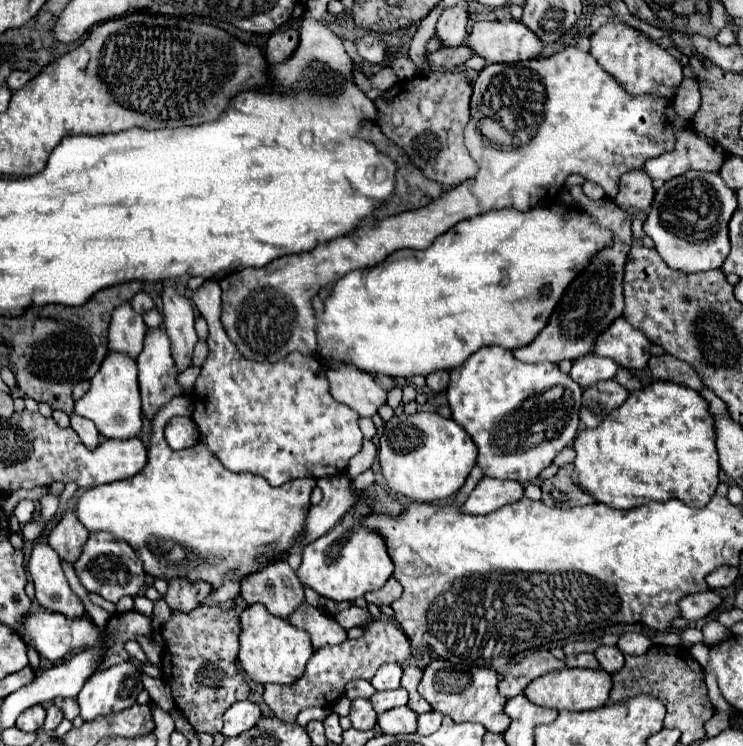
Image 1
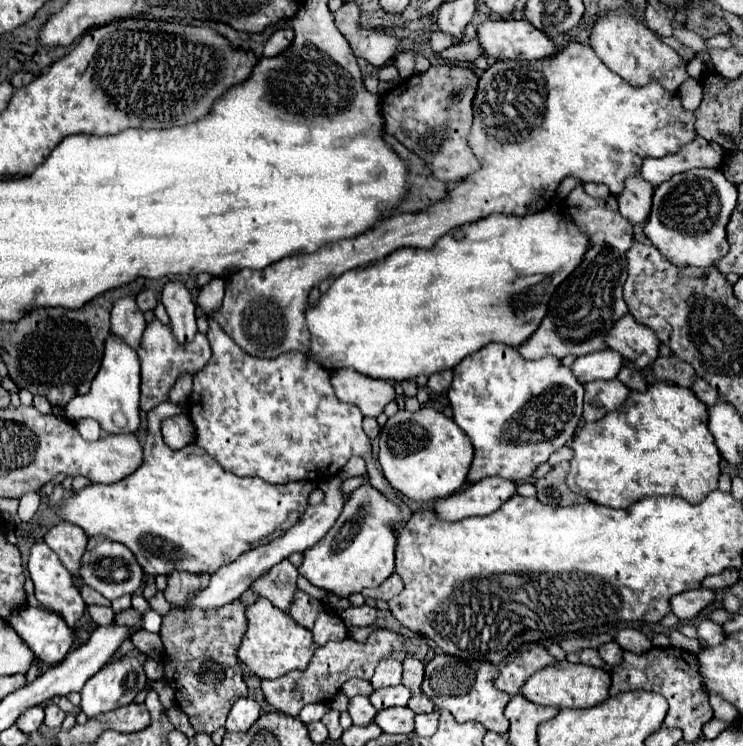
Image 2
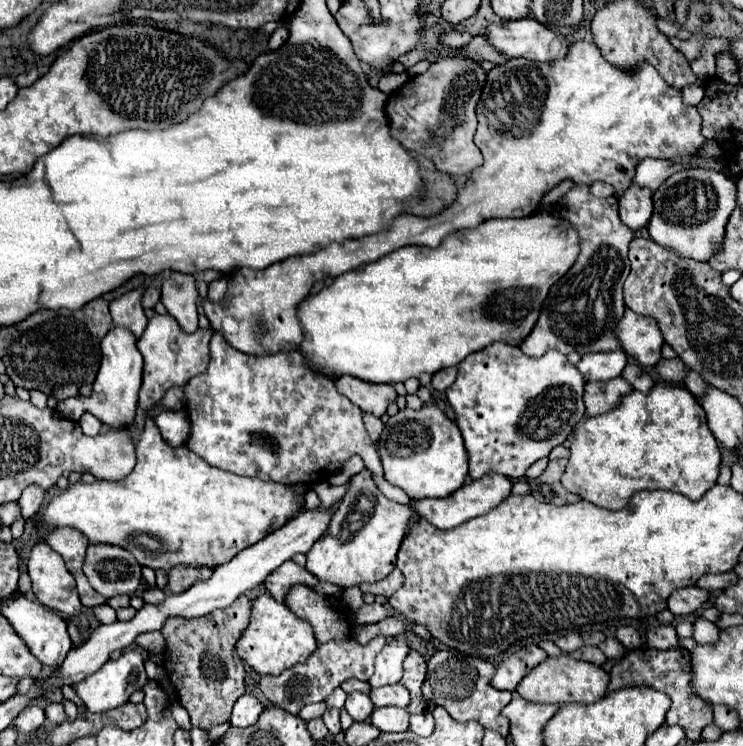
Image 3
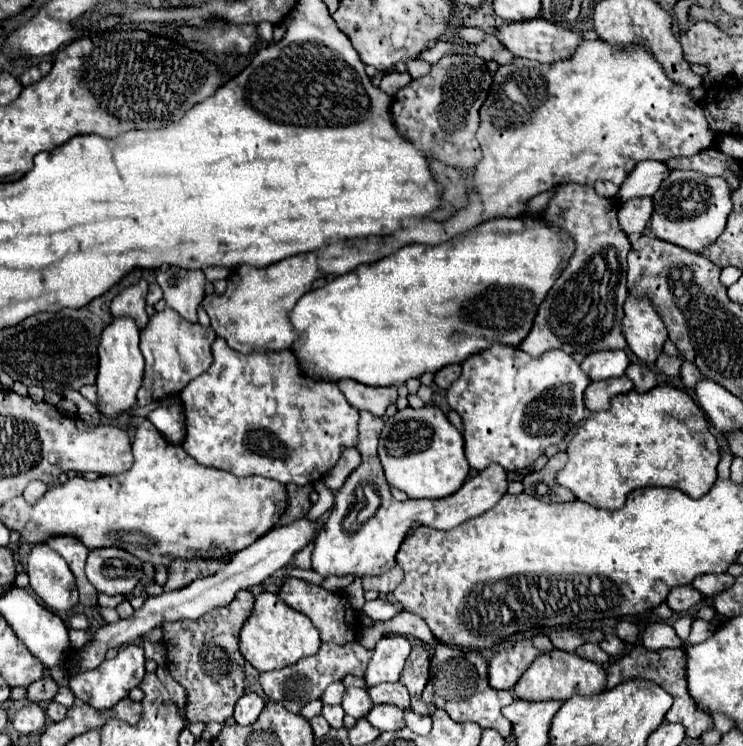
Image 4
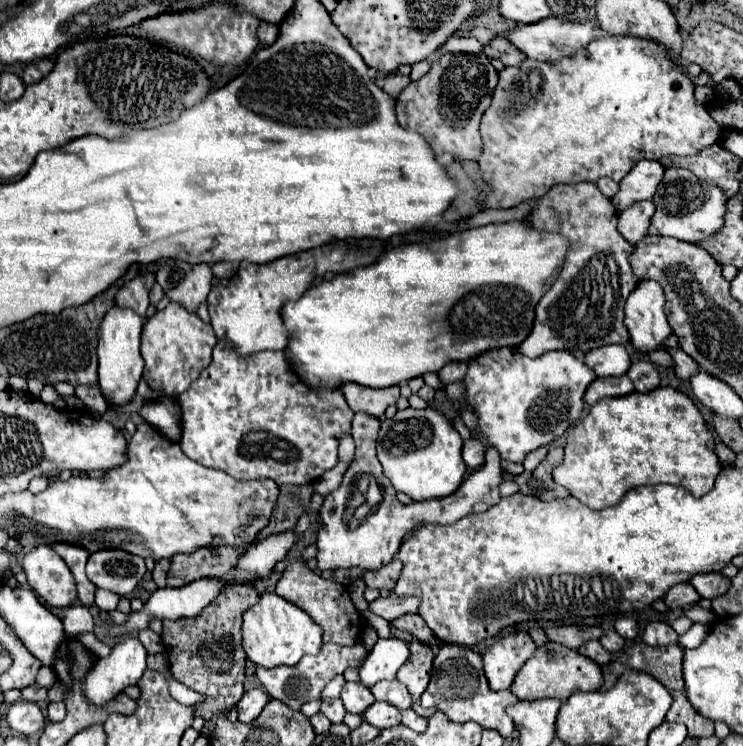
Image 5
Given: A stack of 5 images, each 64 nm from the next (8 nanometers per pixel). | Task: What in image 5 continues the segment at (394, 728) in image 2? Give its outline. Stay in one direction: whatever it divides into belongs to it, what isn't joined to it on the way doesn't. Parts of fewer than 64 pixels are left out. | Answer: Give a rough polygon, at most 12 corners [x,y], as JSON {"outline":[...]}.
{"outline":[[374,702],[362,714],[368,724],[384,730],[400,724],[400,710]]}

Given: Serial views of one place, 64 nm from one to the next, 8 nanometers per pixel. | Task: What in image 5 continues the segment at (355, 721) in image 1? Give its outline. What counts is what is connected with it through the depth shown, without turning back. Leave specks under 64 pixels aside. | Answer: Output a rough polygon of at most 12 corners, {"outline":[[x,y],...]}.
{"outline":[[346,682],[342,702],[350,714],[374,704],[364,684]]}

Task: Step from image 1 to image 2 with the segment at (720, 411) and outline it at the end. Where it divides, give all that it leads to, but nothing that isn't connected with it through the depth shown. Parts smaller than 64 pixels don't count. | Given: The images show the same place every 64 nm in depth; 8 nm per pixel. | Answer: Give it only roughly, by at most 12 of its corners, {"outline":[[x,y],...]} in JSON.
{"outline":[[704,380],[692,384],[692,392],[710,408],[718,402],[718,392]]}

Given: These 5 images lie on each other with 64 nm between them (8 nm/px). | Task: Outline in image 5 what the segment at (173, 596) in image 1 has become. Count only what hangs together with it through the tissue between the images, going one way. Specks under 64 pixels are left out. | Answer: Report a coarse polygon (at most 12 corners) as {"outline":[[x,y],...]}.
{"outline":[[200,548],[170,560],[166,586],[222,576],[244,548]]}

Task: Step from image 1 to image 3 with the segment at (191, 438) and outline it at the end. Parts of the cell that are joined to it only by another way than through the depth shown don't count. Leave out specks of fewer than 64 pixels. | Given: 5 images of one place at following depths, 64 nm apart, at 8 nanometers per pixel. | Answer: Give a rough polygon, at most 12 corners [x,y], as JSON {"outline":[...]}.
{"outline":[[182,410],[158,414],[164,440],[174,448],[190,438],[190,420]]}

